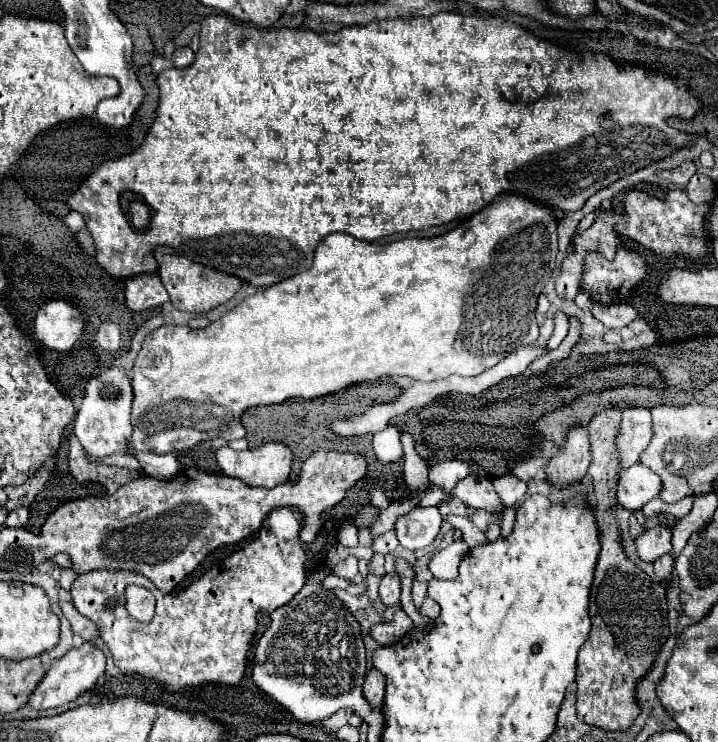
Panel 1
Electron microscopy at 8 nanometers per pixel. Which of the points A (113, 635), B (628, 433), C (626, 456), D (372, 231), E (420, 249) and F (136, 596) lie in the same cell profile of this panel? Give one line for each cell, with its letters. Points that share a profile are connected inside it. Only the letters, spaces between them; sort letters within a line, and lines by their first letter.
A
B C
D
E
F

